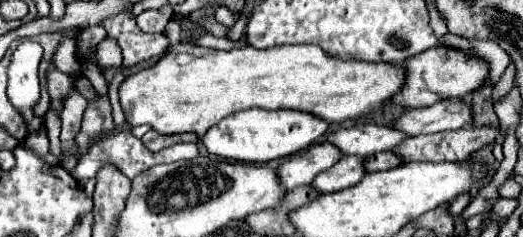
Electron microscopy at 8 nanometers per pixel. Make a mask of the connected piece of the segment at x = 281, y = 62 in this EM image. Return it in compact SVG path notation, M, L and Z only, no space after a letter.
M171 36L171 50L159 60L155 62L153 66L149 68L143 68L139 70L137 74L129 74L121 86L119 86L119 102L121 102L121 108L123 108L123 114L125 114L125 120L131 124L131 126L141 126L141 124L147 124L149 128L153 128L155 132L159 134L183 134L183 132L195 132L197 136L203 136L211 126L215 126L217 122L221 122L225 116L233 114L233 112L239 112L239 110L247 110L247 108L265 108L265 110L279 110L279 108L291 108L291 110L301 110L301 112L309 112L309 114L315 114L327 122L343 122L343 120L349 120L349 118L361 118L361 116L367 116L371 110L377 110L377 108L383 108L385 104L389 104L391 96L399 92L399 86L403 86L403 68L397 66L397 64L373 64L373 62L339 62L337 58L327 58L327 54L323 54L323 50L319 50L319 46L271 46L271 48L263 48L263 50L257 50L253 46L243 46L243 48L233 48L233 50L213 50L213 48L201 48L201 46L195 46L195 44L189 44L189 42L179 42L173 40Z

